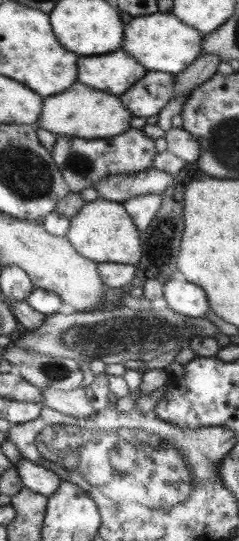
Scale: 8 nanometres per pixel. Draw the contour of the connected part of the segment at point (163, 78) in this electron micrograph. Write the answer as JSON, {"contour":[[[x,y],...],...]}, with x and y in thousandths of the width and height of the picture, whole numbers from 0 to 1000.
{"contour":[[[611,133],[519,172],[498,176],[510,196],[552,216],[661,213],[695,190],[720,183],[724,139],[686,133]]]}

